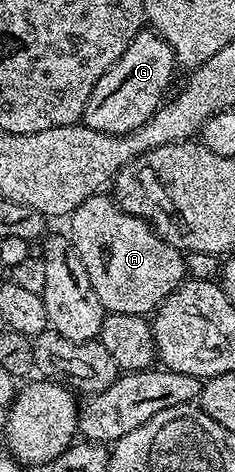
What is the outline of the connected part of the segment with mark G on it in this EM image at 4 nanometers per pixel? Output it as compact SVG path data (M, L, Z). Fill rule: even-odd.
M152 29L136 34L123 56L101 77L85 105L84 125L104 134L130 134L135 132L163 105L165 89L173 82L175 59L173 50L164 38Z

